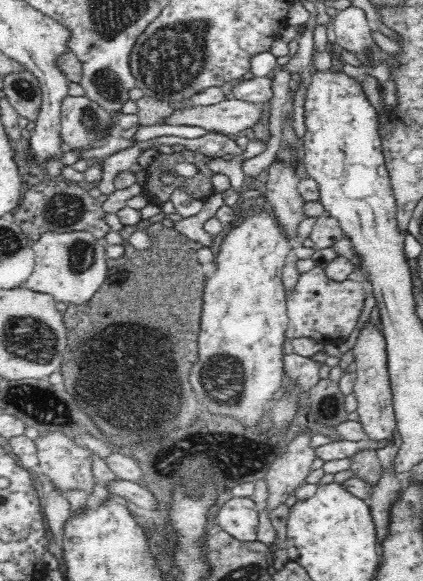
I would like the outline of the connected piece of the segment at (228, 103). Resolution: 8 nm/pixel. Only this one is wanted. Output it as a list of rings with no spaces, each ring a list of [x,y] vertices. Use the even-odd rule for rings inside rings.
[[[227,97],[209,106],[180,107],[164,122],[177,126],[200,126],[211,133],[237,134],[261,118],[260,105]]]

